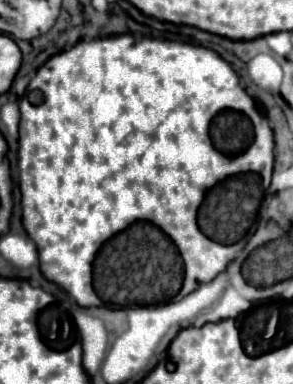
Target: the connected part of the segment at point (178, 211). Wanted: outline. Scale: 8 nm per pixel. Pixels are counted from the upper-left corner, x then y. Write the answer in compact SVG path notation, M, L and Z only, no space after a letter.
M115 35L115 37L103 37L93 41L79 41L67 51L61 51L53 55L37 75L31 79L29 89L39 89L43 93L41 105L31 105L27 97L22 97L21 102L21 125L19 125L19 187L21 187L21 203L23 203L23 227L29 233L29 237L35 241L39 249L39 261L43 275L63 287L81 307L97 307L102 301L96 295L91 279L91 265L105 243L109 235L115 235L117 231L123 231L136 221L151 221L175 241L179 247L179 253L183 257L184 279L183 287L173 298L181 300L191 291L195 291L199 285L213 281L225 267L237 257L238 245L223 245L207 239L199 227L197 227L197 209L202 204L207 192L213 185L223 181L229 175L255 171L261 176L263 187L270 186L273 167L274 153L273 131L269 127L269 121L265 115L261 115L259 105L253 97L245 93L245 89L239 87L239 77L231 69L231 65L213 49L201 47L201 45L189 45L181 41L165 41L165 39L149 39L149 37L135 37L135 35Z

